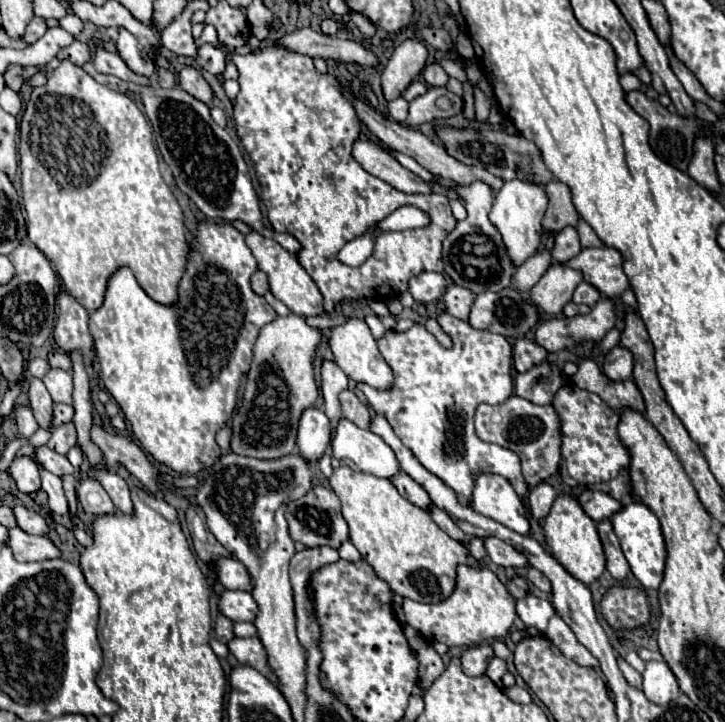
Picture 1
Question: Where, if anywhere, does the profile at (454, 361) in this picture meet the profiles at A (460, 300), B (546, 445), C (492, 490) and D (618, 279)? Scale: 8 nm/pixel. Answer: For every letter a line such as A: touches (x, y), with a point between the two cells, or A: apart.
A: touches (456, 317)
B: touches (495, 443)
C: touches (476, 480)
D: apart

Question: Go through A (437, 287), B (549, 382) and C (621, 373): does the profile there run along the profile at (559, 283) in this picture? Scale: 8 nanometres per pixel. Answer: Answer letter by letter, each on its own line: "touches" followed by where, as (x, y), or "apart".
A: apart
B: apart
C: apart

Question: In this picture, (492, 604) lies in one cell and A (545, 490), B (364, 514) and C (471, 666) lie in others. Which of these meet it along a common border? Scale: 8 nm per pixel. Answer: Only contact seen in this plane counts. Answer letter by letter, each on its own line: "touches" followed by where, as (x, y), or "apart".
A: apart
B: touches (450, 592)
C: touches (475, 644)

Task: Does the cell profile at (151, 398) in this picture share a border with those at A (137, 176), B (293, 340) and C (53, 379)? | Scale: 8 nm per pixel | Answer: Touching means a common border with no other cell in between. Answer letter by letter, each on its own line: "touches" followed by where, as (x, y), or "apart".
A: touches (143, 287)
B: touches (252, 350)
C: apart

